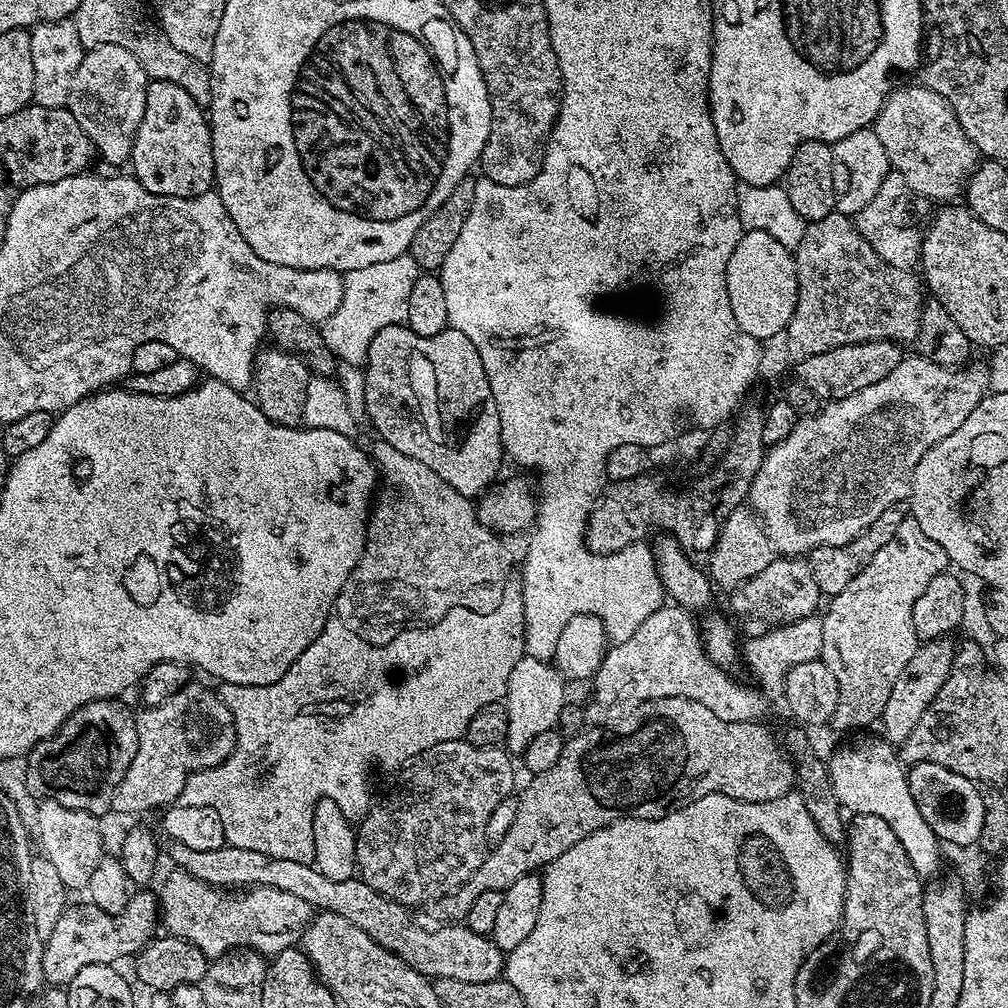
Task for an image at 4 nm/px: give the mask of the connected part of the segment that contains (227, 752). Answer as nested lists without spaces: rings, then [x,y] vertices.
[[[190,682],[178,694],[166,698],[153,708],[145,707],[136,718],[138,726],[138,750],[134,754],[134,762],[122,778],[122,782],[114,790],[111,811],[115,812],[146,812],[150,808],[163,809],[175,805],[180,799],[186,782],[196,772],[205,772],[207,768],[218,768],[224,761],[232,757],[236,748],[236,727],[232,712],[229,711],[219,691],[214,687],[207,688],[204,684]]]

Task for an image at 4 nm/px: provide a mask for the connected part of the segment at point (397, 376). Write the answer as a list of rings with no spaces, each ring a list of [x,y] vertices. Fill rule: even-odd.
[[[390,325],[374,338],[363,373],[362,403],[368,407],[368,416],[379,439],[394,446],[394,450],[402,450],[402,454],[410,454],[410,458],[418,458],[418,462],[430,466],[438,478],[450,482],[450,486],[464,496],[475,497],[489,487],[488,468],[499,466],[502,441],[499,433],[490,434],[494,416],[488,413],[488,404],[490,408],[493,399],[482,358],[474,342],[470,342],[462,330],[449,326],[437,336],[420,336],[407,326]]]

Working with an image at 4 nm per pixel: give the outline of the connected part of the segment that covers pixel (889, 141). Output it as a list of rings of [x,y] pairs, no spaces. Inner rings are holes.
[[[917,86],[917,88],[900,88],[889,91],[880,113],[876,115],[874,127],[878,134],[878,142],[882,142],[888,155],[888,163],[895,171],[906,178],[917,197],[929,196],[932,200],[948,202],[951,196],[959,197],[966,183],[966,177],[978,163],[976,147],[966,138],[954,110],[934,90]]]

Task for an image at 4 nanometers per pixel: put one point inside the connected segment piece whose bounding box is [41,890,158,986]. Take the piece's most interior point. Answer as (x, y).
(84, 936)

